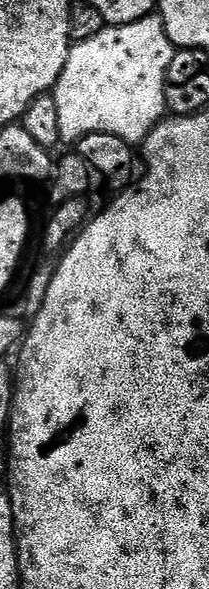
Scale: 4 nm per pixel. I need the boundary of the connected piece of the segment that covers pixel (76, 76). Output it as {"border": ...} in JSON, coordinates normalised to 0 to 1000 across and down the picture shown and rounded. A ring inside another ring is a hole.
{"border":[[[756,27],[675,31],[589,44],[512,41],[478,54],[459,54],[459,61],[349,73],[325,102],[306,109],[306,122],[278,131],[249,154],[287,195],[297,241],[368,244],[426,228],[517,224],[627,244],[694,243],[699,233],[742,214],[799,199],[785,143],[804,109],[823,109],[837,90],[842,81],[818,75],[804,54]]]}

